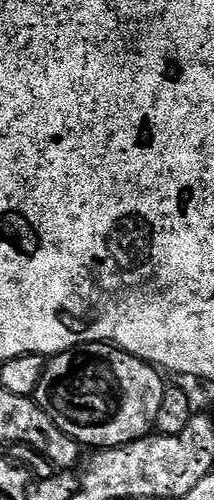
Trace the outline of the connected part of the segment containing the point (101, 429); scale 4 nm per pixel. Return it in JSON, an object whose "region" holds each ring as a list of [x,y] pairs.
{"region":[[[82,345],[79,349],[55,354],[45,364],[42,383],[38,383],[34,400],[40,404],[42,411],[46,411],[46,415],[50,415],[59,429],[66,431],[66,435],[80,442],[81,446],[92,445],[93,450],[119,449],[121,445],[129,445],[131,441],[142,439],[153,432],[166,388],[166,381],[160,376],[162,373],[157,366],[138,359],[124,349],[117,349],[115,345]]]}

